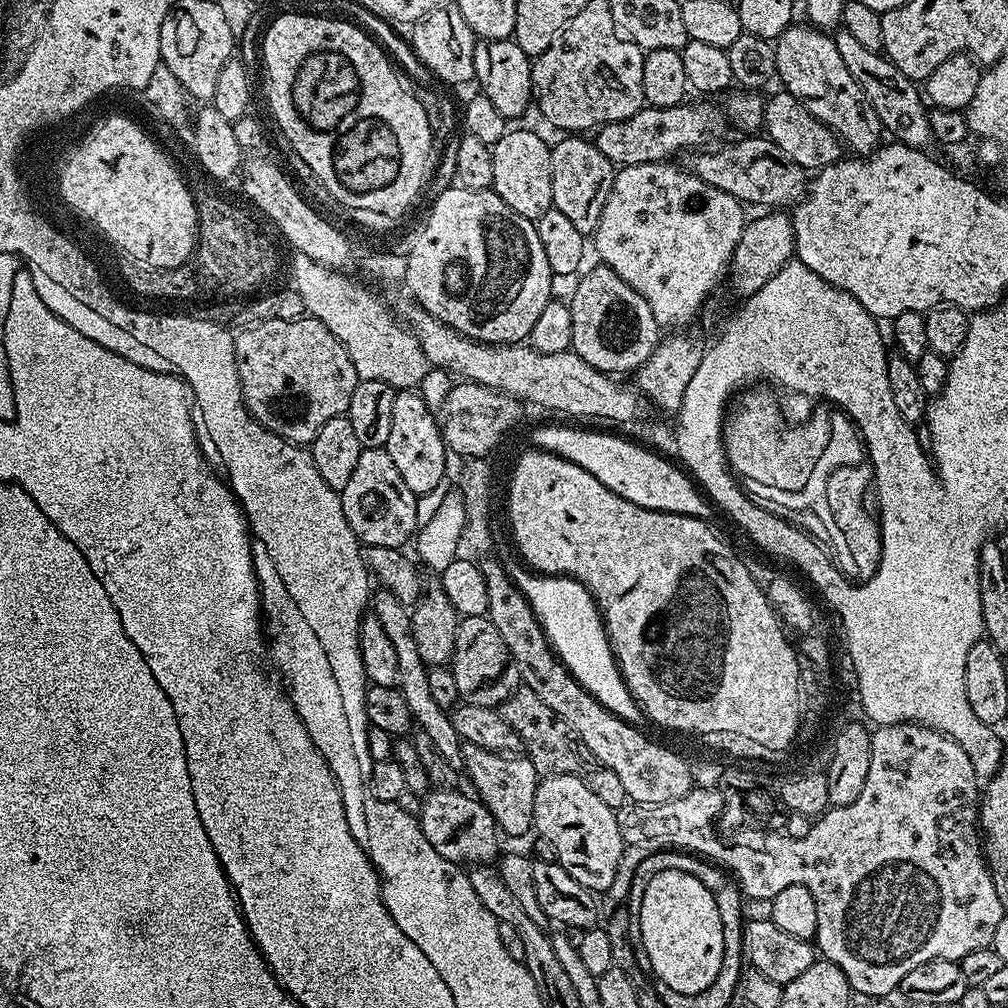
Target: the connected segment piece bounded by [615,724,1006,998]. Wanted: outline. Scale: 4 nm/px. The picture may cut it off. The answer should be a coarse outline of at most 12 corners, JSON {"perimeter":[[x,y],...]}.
{"perimeter":[[872,732],[850,805],[721,833],[694,786],[615,809],[749,901],[806,886],[864,998],[989,947],[1006,909],[949,736]]}

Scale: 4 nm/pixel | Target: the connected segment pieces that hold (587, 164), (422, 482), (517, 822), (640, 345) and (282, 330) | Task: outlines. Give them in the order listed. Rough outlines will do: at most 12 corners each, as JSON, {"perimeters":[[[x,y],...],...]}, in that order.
{"perimeters":[[[591,139],[551,145],[552,207],[595,233],[617,169]],[[397,391],[383,449],[417,498],[445,482],[448,449],[419,391]],[[463,745],[463,773],[503,835],[534,828],[524,754]],[[602,263],[575,281],[571,351],[635,373],[662,339],[646,298]],[[323,322],[235,337],[244,405],[308,446],[358,377]]]}

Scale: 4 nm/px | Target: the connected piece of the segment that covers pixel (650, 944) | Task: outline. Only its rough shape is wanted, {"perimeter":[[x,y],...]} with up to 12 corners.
{"perimeter":[[662,870],[642,894],[639,947],[678,994],[718,978],[709,885]]}

